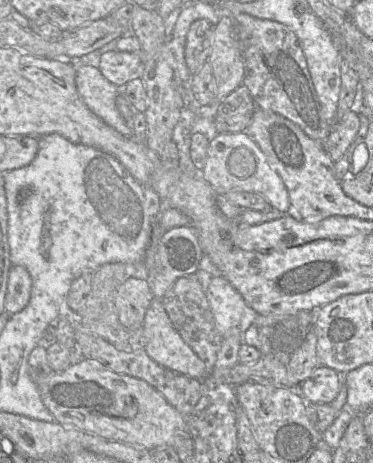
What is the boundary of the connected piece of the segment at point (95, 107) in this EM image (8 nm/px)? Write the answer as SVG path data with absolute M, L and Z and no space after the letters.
M91 65L80 66L77 69L75 83L81 99L96 116L121 135L133 137L133 130L126 125L124 118L116 107L116 97L121 93L121 88L108 81L97 67Z

